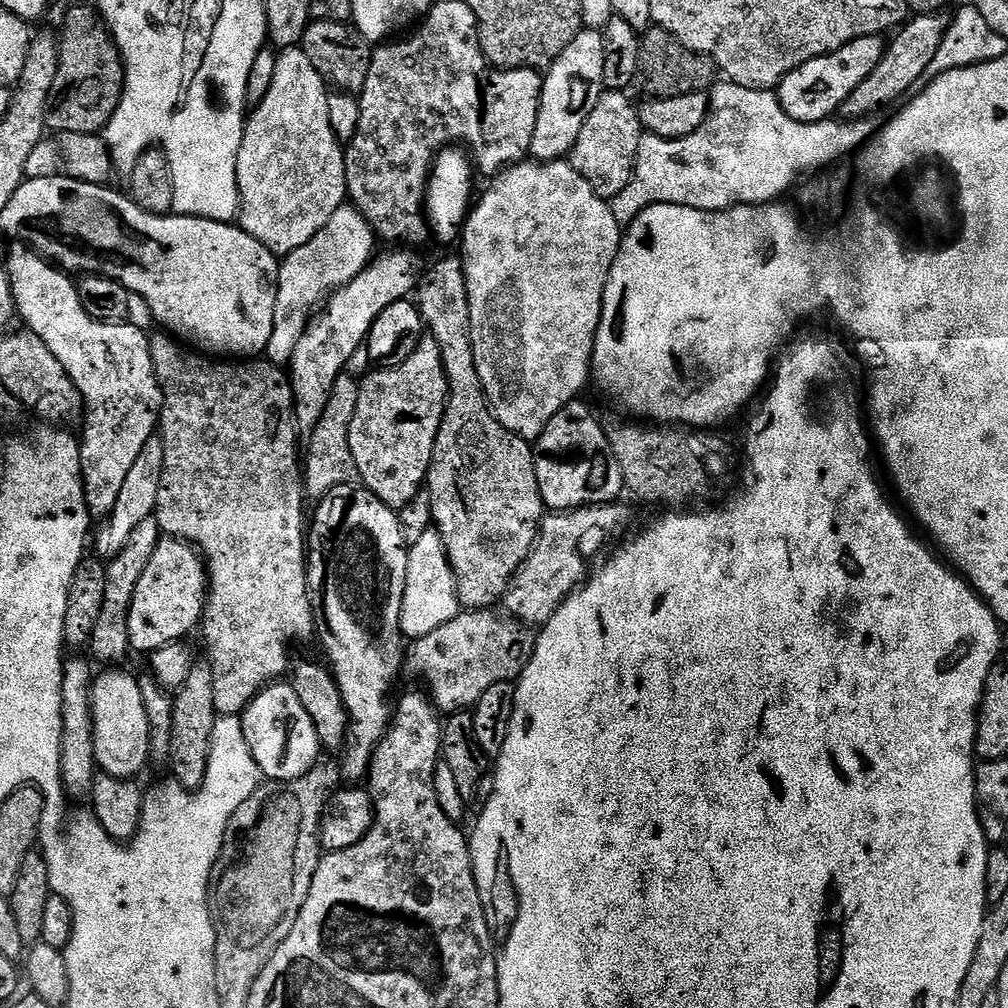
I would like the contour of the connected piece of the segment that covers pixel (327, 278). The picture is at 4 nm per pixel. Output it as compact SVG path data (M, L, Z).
M345 206L334 210L330 222L326 222L326 226L306 242L306 246L298 246L298 250L279 261L274 329L267 344L267 359L277 366L287 365L293 356L294 346L305 334L318 309L336 289L352 281L372 261L377 251L376 244L378 237L370 222L366 222L357 208Z

